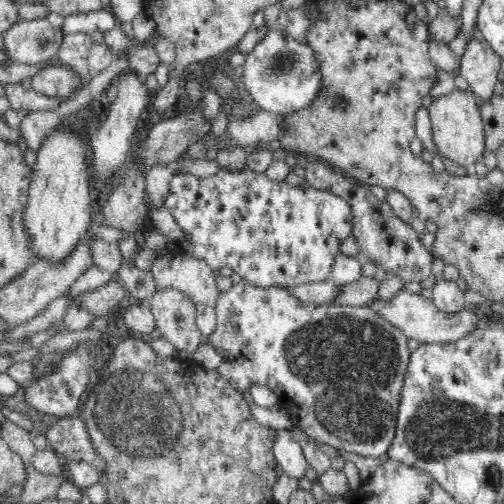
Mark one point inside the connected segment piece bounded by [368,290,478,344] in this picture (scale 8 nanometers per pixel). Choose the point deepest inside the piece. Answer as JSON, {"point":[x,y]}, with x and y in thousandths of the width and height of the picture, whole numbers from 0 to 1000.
{"point":[827,629]}

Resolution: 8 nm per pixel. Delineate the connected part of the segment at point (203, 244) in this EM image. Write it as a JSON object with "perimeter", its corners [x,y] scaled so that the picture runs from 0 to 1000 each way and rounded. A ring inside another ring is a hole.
{"perimeter":[[[435,331],[429,345],[411,351],[395,351],[377,343],[343,345],[337,355],[335,383],[329,387],[323,411],[337,419],[345,429],[353,448],[361,452],[373,472],[377,472],[377,492],[371,504],[385,512],[399,512],[421,536],[437,536],[442,528],[456,528],[462,540],[474,544],[480,554],[500,558],[508,565],[571,565],[587,567],[591,563],[607,563],[607,560],[643,560],[655,548],[659,524],[667,516],[667,508],[677,504],[675,480],[687,476],[700,460],[702,423],[698,413],[677,395],[675,389],[655,379],[627,379],[611,369],[591,371],[575,369],[571,361],[536,357],[524,343],[500,339],[500,335],[484,333],[480,337],[450,337]]]}

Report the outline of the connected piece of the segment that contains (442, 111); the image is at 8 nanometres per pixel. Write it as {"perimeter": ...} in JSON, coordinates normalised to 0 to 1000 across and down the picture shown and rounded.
{"perimeter":[[[905,175],[897,185],[859,198],[849,218],[867,302],[913,329],[937,335],[962,300],[962,266],[948,196],[933,179],[917,183]]]}

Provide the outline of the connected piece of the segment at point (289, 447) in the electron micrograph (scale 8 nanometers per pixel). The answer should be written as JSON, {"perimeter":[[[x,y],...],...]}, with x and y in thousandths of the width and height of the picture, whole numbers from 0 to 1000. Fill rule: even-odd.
{"perimeter":[[[573,851],[550,853],[550,869],[542,883],[542,901],[550,913],[552,933],[587,954],[605,946],[609,913],[599,887],[583,875]]]}

